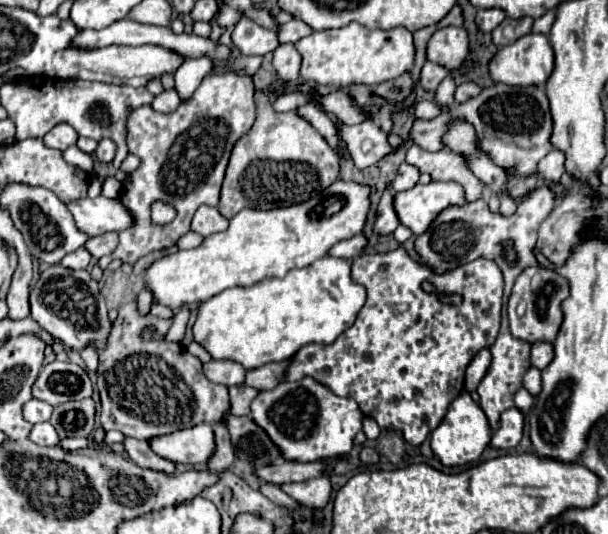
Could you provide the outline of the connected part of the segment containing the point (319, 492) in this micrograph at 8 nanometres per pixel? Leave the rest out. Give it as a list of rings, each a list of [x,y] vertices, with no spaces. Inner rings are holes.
[[[326,476],[298,482],[298,484],[282,484],[280,486],[290,498],[308,506],[308,508],[324,508],[330,498],[330,480]]]

